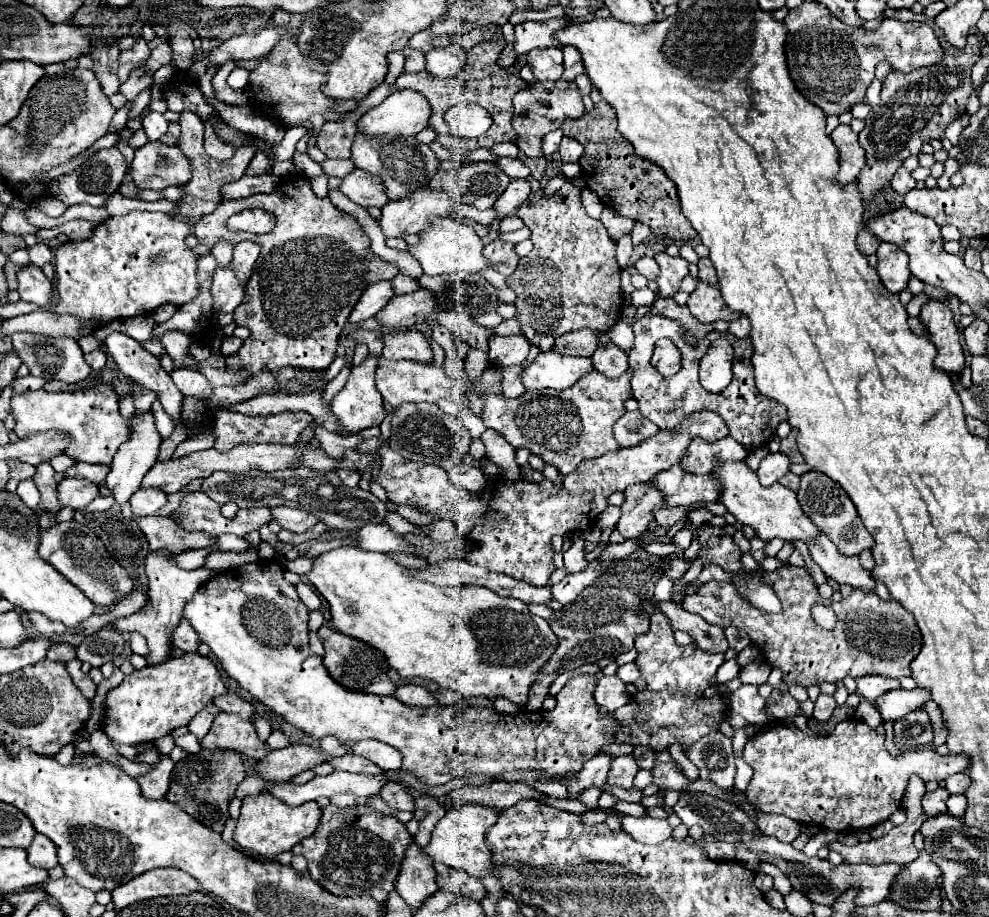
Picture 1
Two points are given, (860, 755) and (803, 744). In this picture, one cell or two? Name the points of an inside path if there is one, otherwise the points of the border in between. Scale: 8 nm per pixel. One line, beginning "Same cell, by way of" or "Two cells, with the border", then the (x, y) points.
Same cell, by way of (840, 763)

